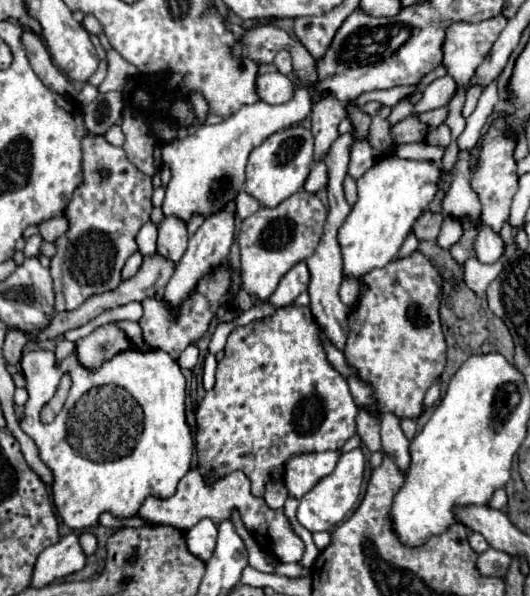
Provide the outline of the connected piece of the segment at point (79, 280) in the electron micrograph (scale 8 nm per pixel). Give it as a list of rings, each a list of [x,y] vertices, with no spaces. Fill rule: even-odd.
[[[86,136],[82,150],[84,182],[64,212],[70,230],[56,240],[58,252],[50,264],[58,312],[74,310],[86,298],[114,290],[122,282],[122,266],[136,252],[136,234],[152,212],[152,180],[132,166],[122,148],[108,144],[102,136]],[[102,172],[108,172],[108,176],[102,176]]]

